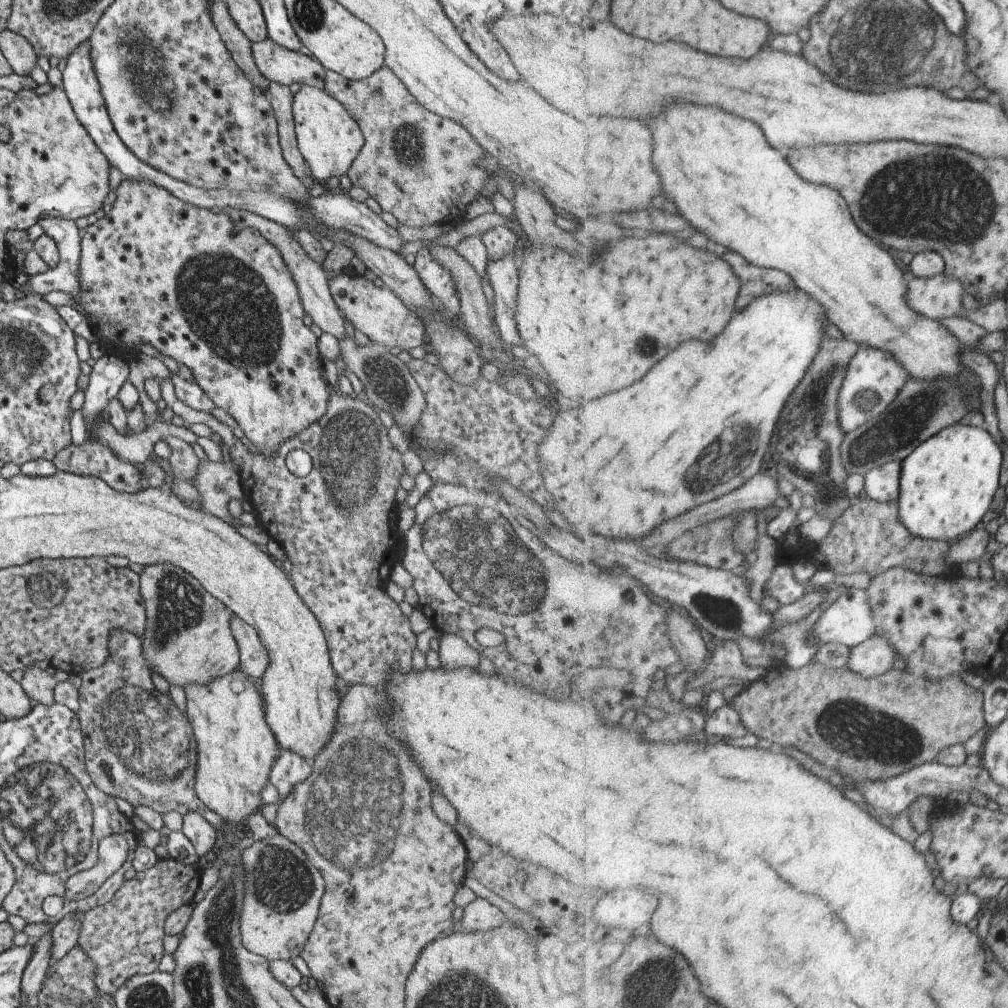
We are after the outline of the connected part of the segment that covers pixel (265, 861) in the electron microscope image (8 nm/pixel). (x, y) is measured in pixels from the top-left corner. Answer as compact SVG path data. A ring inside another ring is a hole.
M277 835L255 842L239 852L244 868L244 895L240 910L242 945L268 961L300 956L316 923L324 880L308 856L288 838Z

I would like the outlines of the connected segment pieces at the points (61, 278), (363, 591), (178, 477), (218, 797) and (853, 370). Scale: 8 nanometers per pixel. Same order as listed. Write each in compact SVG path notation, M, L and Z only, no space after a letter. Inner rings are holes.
M43 217L36 223L43 229L43 235L55 243L59 260L52 269L30 275L24 289L40 295L59 290L77 297L80 294L80 239L75 221L61 217Z
M168 378L157 379L160 386L160 398L165 402L167 408L171 408L175 416L179 416L181 420L187 423L203 423L209 426L211 430L219 438L221 438L221 445L229 450L229 456L231 460L236 464L240 476L240 483L242 484L243 498L247 498L252 507L252 512L255 512L255 518L259 525L263 525L271 533L271 535L277 539L277 542L284 548L287 559L292 563L292 569L289 572L288 579L294 588L294 592L299 595L299 598L303 601L303 604L313 613L313 616L317 619L318 625L321 627L323 636L325 637L326 644L328 646L329 660L336 676L341 678L343 682L347 682L347 685L370 685L376 690L382 690L382 686L386 683L391 671L397 669L398 671L407 672L411 669L411 652L415 648L415 634L411 631L409 623L407 622L407 616L404 616L399 609L397 603L395 603L384 591L384 584L389 580L389 570L391 566L395 564L396 555L401 549L403 544L403 536L397 531L397 502L393 498L395 494L395 488L399 486L399 478L401 474L405 473L405 467L402 466L401 454L389 443L386 435L387 429L381 425L381 420L378 419L377 410L373 404L367 402L367 400L358 399L358 397L350 397L343 395L339 392L332 391L328 398L326 411L323 416L320 416L317 421L310 424L305 430L302 430L294 437L287 439L284 443L281 443L275 458L267 458L261 454L247 454L247 448L241 444L238 438L233 436L229 428L223 423L219 424L215 417L212 417L209 413L193 410L186 404L183 404L174 393L172 382ZM295 448L301 448L309 454L312 460L312 469L304 477L296 477L289 473L289 470L285 467L285 460L288 452L295 450Z
M164 437L163 440L171 448L171 455L166 459L172 472L169 490L179 501L185 503L185 506L201 510L200 494L193 484L200 460L193 453L190 444L175 437Z
M241 670L213 679L209 685L190 684L184 688L186 717L196 742L194 789L199 800L218 814L234 833L243 838L236 825L262 806L261 789L281 753L264 717L264 704L257 684Z
M863 347L851 359L838 394L839 420L845 434L856 431L871 419L879 418L897 403L897 397L909 378L911 374L889 352Z

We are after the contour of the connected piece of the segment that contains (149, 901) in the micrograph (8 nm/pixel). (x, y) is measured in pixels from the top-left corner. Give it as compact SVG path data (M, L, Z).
M171 858L157 859L151 868L137 871L128 881L123 880L117 892L114 892L105 904L93 907L82 914L77 946L94 964L94 986L99 992L112 995L131 976L146 975L157 970L159 959L164 954L161 945L161 939L165 936L164 920L170 912L191 902L193 894L198 889L200 874L201 871L196 864L184 865Z

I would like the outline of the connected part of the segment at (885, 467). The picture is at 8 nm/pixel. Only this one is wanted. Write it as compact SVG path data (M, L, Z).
M900 459L882 464L879 470L874 470L869 475L865 476L865 478L862 496L877 500L878 502L898 500L901 496L900 480L902 479L902 463Z

